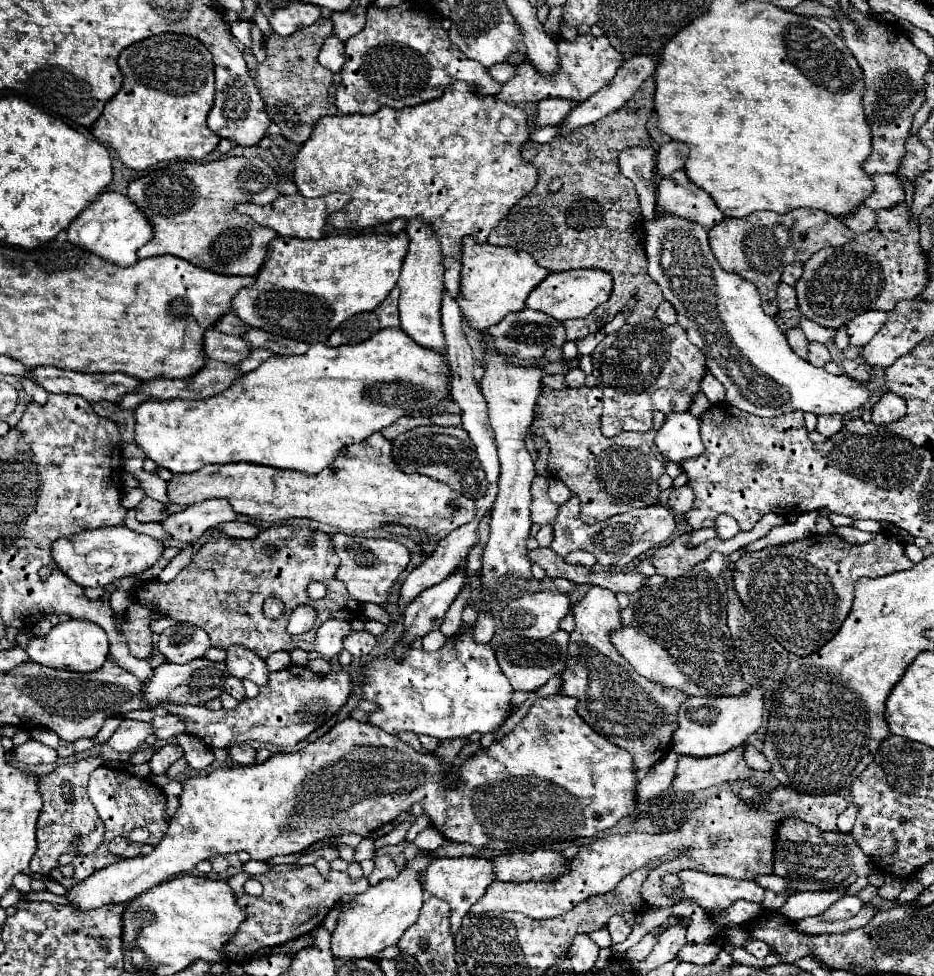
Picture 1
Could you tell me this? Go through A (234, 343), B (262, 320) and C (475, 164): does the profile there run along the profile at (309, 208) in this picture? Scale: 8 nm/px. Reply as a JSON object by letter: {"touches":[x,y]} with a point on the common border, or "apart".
{"A":"apart","B":{"touches":[300,237]},"C":{"touches":[327,194]}}

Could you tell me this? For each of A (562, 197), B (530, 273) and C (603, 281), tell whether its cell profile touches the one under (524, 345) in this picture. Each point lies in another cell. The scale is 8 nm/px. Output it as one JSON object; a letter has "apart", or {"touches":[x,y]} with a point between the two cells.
{"A":{"touches":[565,331]},"B":{"touches":[504,317]},"C":{"touches":[546,313]}}

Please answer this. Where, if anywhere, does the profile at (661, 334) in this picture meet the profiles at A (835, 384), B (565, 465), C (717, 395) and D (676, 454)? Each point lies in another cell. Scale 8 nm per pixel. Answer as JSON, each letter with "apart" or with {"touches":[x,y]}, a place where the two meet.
{"A":{"touches":[694,344]},"B":{"touches":[623,430]},"C":{"touches":[701,380]},"D":{"touches":[677,412]}}

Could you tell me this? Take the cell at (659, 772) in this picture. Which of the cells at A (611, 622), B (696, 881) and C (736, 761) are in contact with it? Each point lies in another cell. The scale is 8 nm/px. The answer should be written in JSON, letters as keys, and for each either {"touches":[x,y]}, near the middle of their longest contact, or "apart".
{"A":{"touches":[659,760]},"B":"apart","C":{"touches":[675,772]}}

